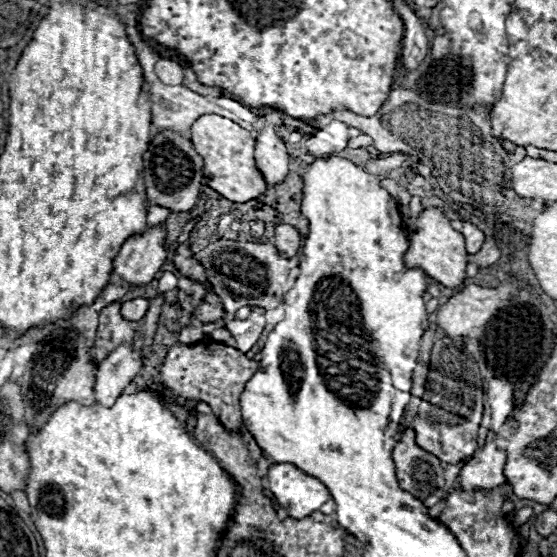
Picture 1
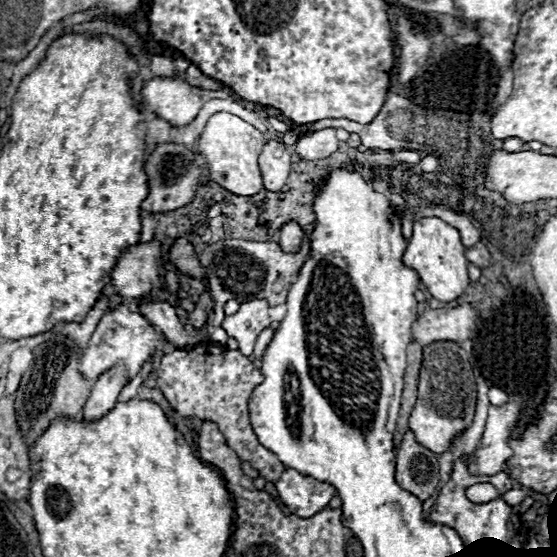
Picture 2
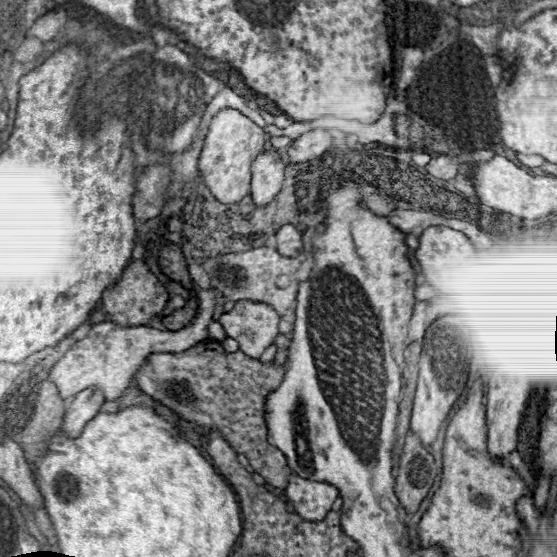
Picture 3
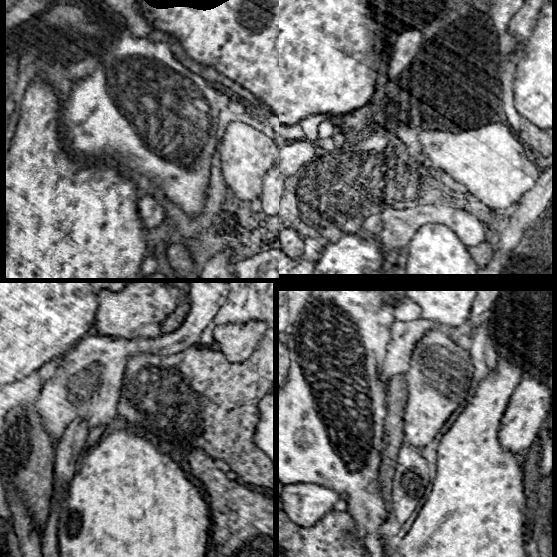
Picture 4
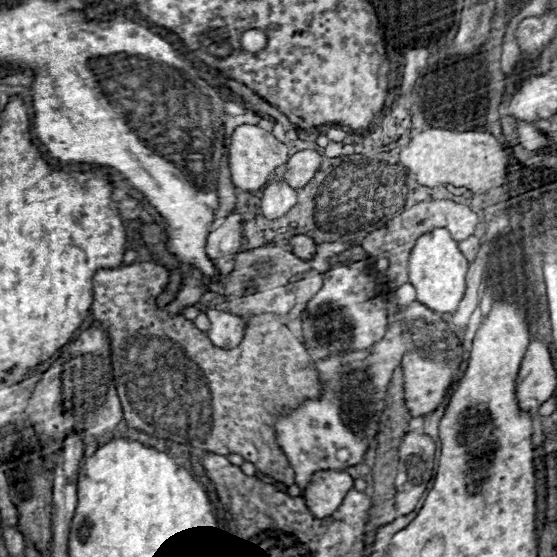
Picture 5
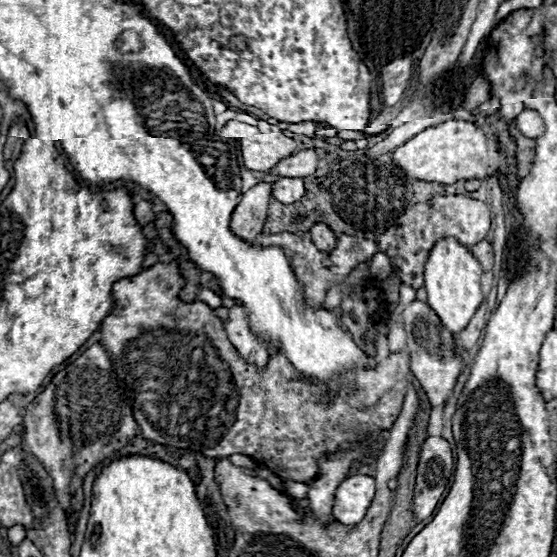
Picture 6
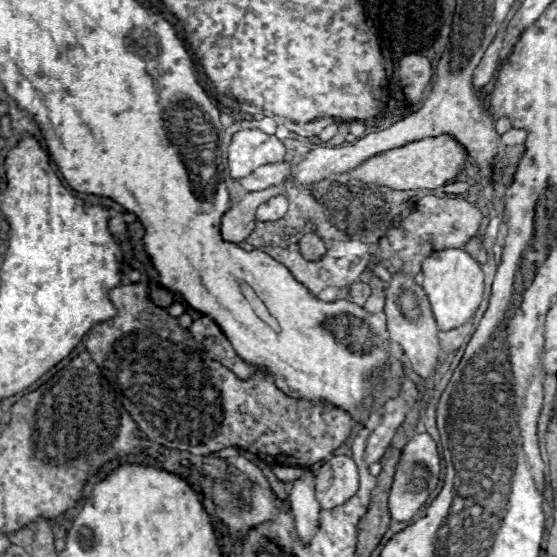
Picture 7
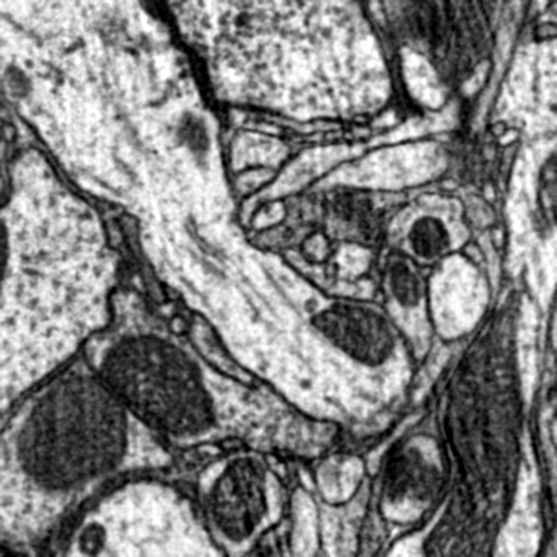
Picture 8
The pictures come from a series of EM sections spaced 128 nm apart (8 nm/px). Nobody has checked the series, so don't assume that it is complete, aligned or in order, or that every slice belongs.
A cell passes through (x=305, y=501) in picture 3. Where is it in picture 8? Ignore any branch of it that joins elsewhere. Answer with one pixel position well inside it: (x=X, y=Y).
(x=337, y=479)

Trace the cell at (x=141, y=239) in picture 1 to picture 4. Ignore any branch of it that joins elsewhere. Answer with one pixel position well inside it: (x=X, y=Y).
(x=129, y=314)

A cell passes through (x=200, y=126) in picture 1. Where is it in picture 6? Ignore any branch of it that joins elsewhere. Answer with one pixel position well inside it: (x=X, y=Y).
(x=264, y=145)

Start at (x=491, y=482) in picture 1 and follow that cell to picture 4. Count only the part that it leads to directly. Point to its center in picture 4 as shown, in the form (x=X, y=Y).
(x=529, y=405)

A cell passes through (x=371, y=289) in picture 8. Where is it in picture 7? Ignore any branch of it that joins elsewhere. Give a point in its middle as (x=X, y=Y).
(x=360, y=292)

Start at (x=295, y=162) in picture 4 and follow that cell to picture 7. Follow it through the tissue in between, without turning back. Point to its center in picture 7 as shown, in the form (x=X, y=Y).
(x=274, y=174)

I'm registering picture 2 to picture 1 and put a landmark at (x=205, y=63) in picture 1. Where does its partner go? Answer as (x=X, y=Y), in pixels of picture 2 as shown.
(x=213, y=65)

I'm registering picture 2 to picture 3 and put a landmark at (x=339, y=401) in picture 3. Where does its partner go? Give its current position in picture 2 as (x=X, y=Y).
(x=332, y=394)

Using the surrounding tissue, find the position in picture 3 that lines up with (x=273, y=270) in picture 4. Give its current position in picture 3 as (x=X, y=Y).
(x=263, y=268)

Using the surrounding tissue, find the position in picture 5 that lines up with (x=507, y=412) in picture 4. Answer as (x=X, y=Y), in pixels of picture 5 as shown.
(x=508, y=393)

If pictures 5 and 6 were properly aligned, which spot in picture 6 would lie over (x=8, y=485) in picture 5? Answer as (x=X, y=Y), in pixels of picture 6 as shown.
(x=20, y=488)

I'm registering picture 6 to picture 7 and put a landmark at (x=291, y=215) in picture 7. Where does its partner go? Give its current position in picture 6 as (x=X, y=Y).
(x=307, y=204)

